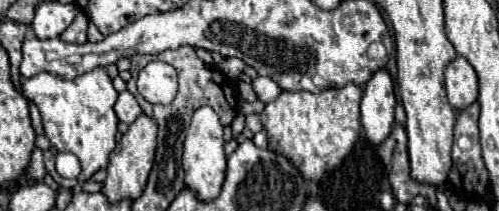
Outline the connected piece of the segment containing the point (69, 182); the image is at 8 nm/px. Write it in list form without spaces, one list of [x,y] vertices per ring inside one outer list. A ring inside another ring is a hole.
[[[94,69],[82,77],[74,77],[72,81],[60,79],[52,73],[38,73],[38,77],[30,77],[22,81],[22,95],[36,103],[42,113],[44,135],[50,141],[50,149],[44,151],[44,165],[48,175],[62,187],[72,189],[82,185],[90,179],[98,169],[108,167],[108,155],[114,151],[116,145],[116,129],[118,117],[114,113],[116,103],[116,89],[112,87],[112,79],[108,77],[106,69]],[[58,153],[74,153],[80,159],[82,173],[76,179],[64,179],[54,169],[54,157]]]

